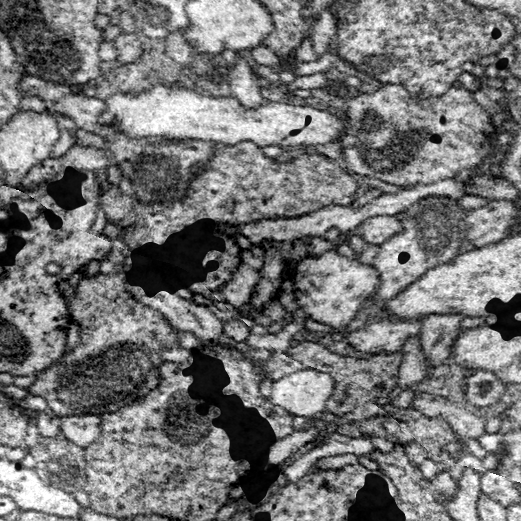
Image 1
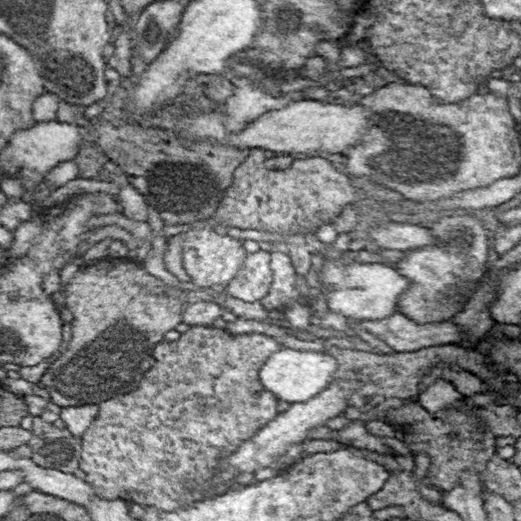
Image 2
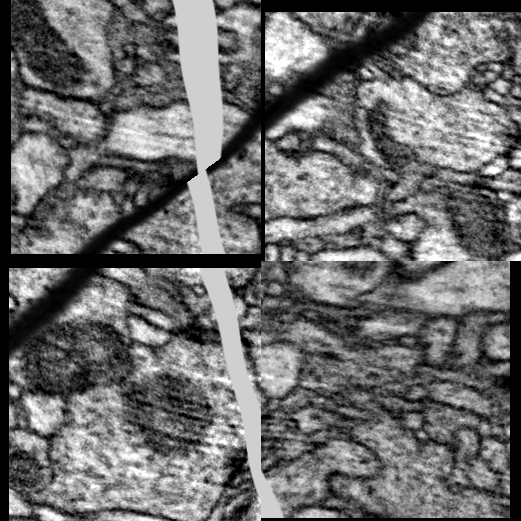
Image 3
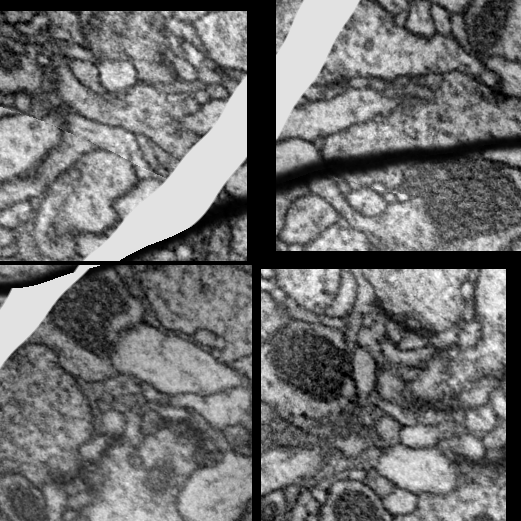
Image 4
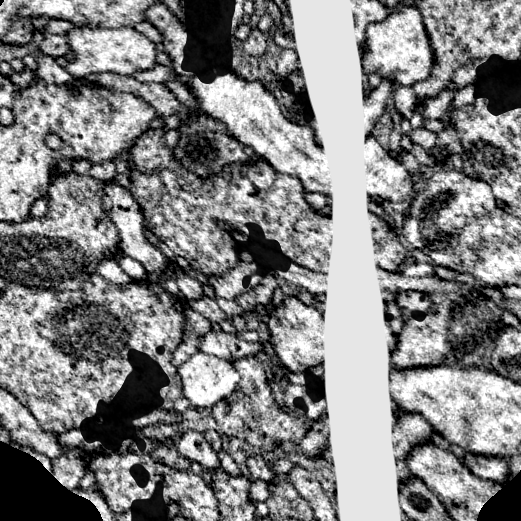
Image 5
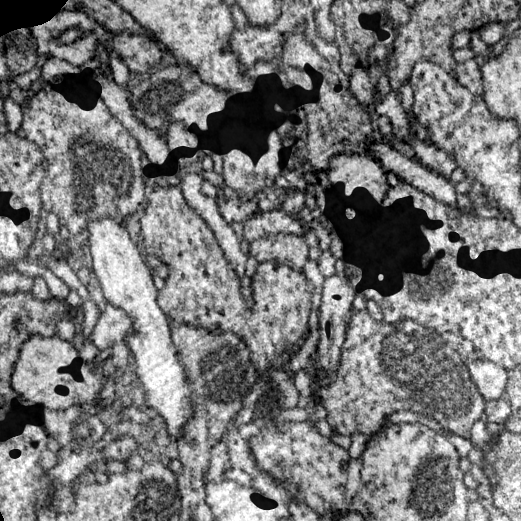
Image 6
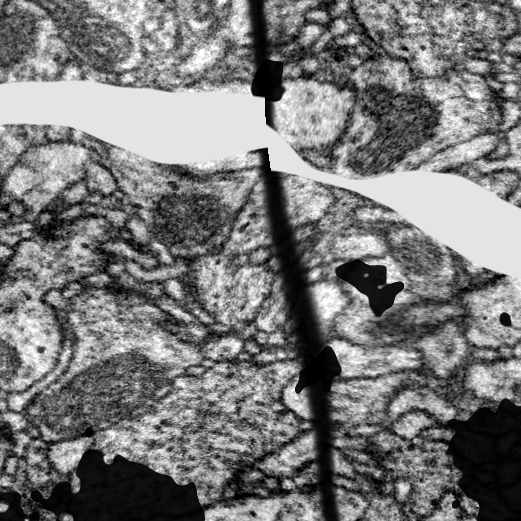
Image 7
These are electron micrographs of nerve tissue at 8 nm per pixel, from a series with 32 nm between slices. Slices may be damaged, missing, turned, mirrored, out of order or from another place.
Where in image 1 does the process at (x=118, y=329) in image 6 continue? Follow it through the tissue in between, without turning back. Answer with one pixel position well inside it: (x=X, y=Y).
(x=243, y=86)

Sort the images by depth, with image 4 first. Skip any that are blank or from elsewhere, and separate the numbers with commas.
4, 2, 7, 6, 1, 5, 3

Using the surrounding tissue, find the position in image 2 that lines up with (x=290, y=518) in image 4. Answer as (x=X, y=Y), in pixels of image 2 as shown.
(x=128, y=42)

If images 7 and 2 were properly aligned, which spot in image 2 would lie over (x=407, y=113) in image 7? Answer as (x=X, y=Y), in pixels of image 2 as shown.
(x=425, y=140)

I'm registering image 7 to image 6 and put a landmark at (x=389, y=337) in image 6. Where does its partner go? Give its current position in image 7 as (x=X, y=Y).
(x=158, y=374)

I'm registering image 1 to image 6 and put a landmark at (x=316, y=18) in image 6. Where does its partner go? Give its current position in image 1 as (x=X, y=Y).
(x=443, y=399)

